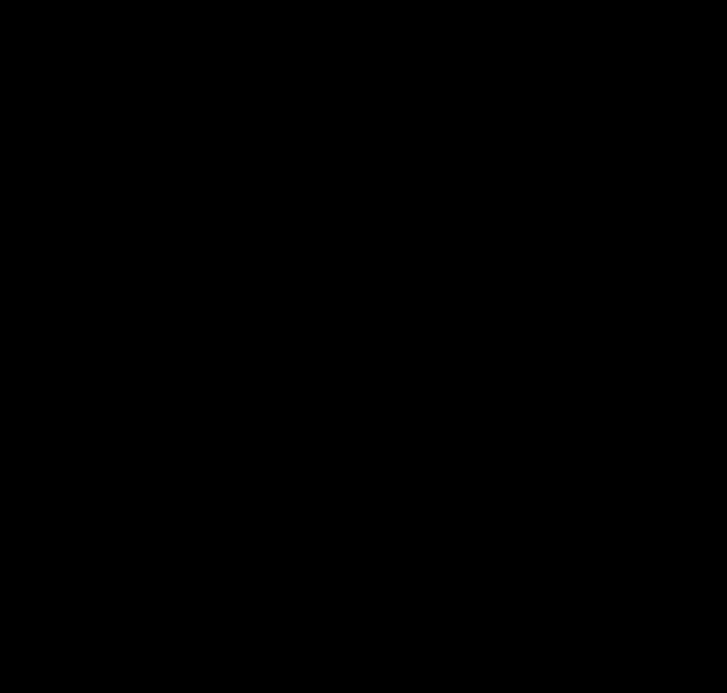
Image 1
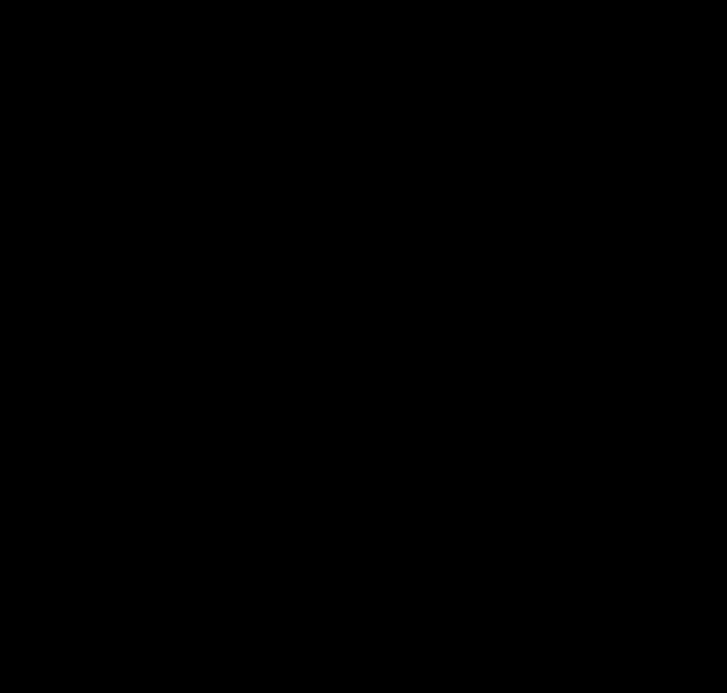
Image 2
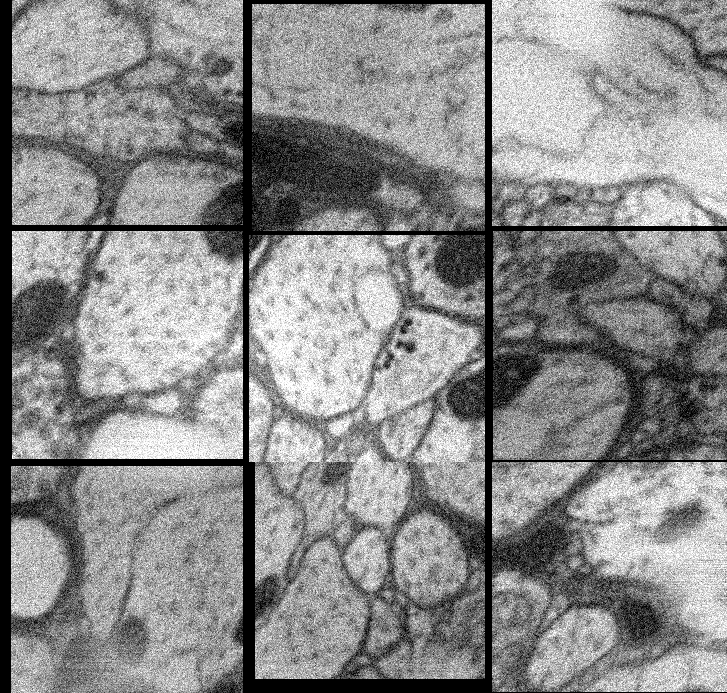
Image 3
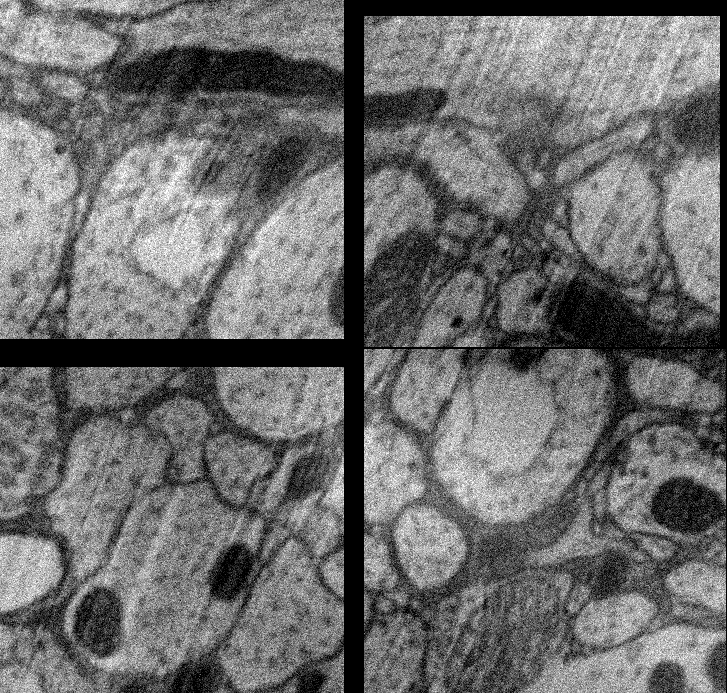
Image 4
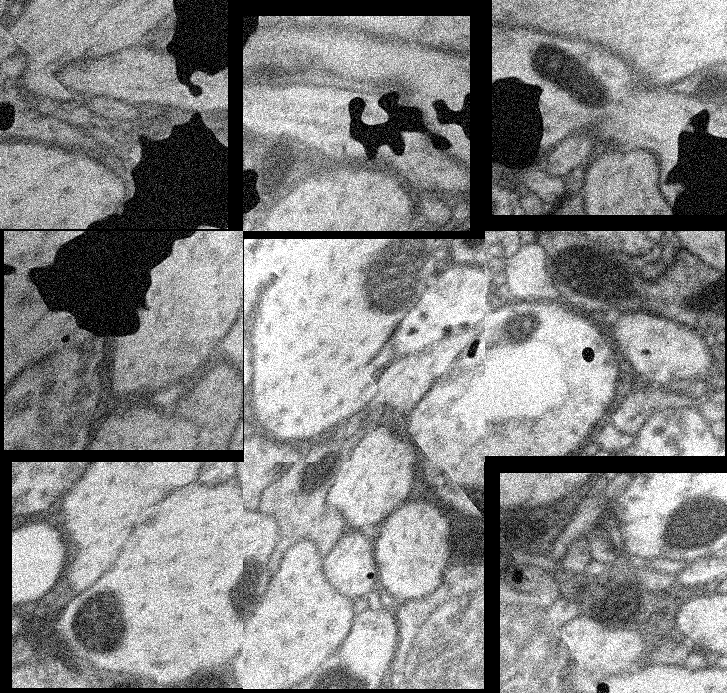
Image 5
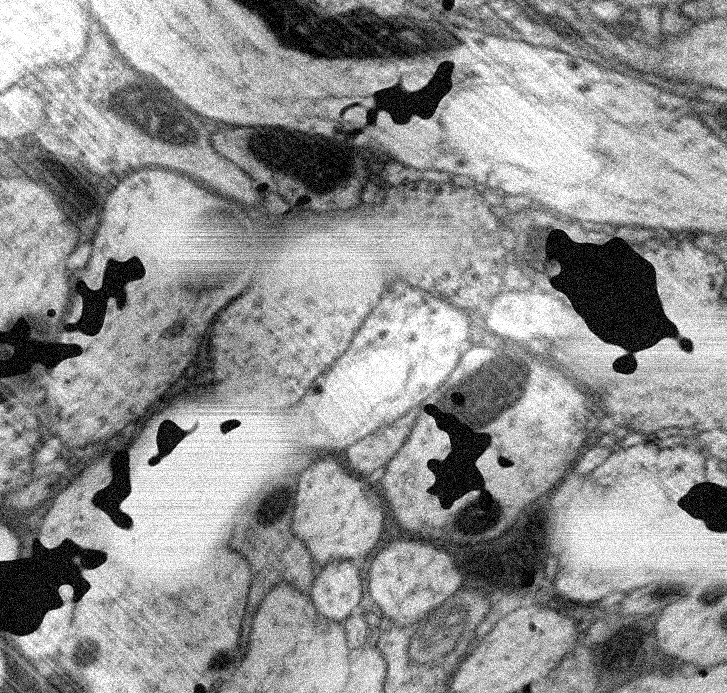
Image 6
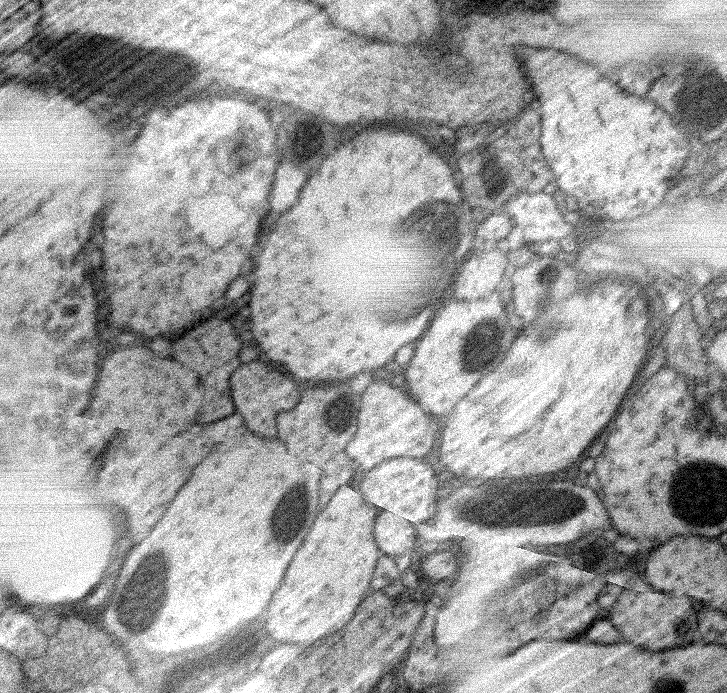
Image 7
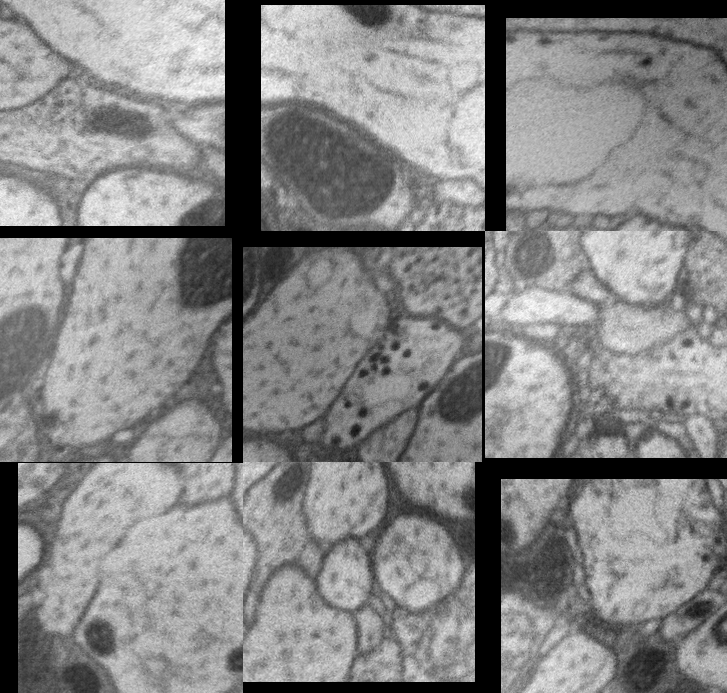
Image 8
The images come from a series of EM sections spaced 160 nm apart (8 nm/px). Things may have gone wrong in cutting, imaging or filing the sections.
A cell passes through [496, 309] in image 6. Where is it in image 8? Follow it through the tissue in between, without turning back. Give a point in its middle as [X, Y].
[531, 306]

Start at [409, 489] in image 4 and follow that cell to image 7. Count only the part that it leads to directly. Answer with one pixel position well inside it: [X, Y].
[391, 425]

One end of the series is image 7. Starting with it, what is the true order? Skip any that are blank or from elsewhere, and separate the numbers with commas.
7, 4, 5, 3, 8, 6

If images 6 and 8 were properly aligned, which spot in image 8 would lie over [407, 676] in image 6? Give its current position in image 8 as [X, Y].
[426, 674]

